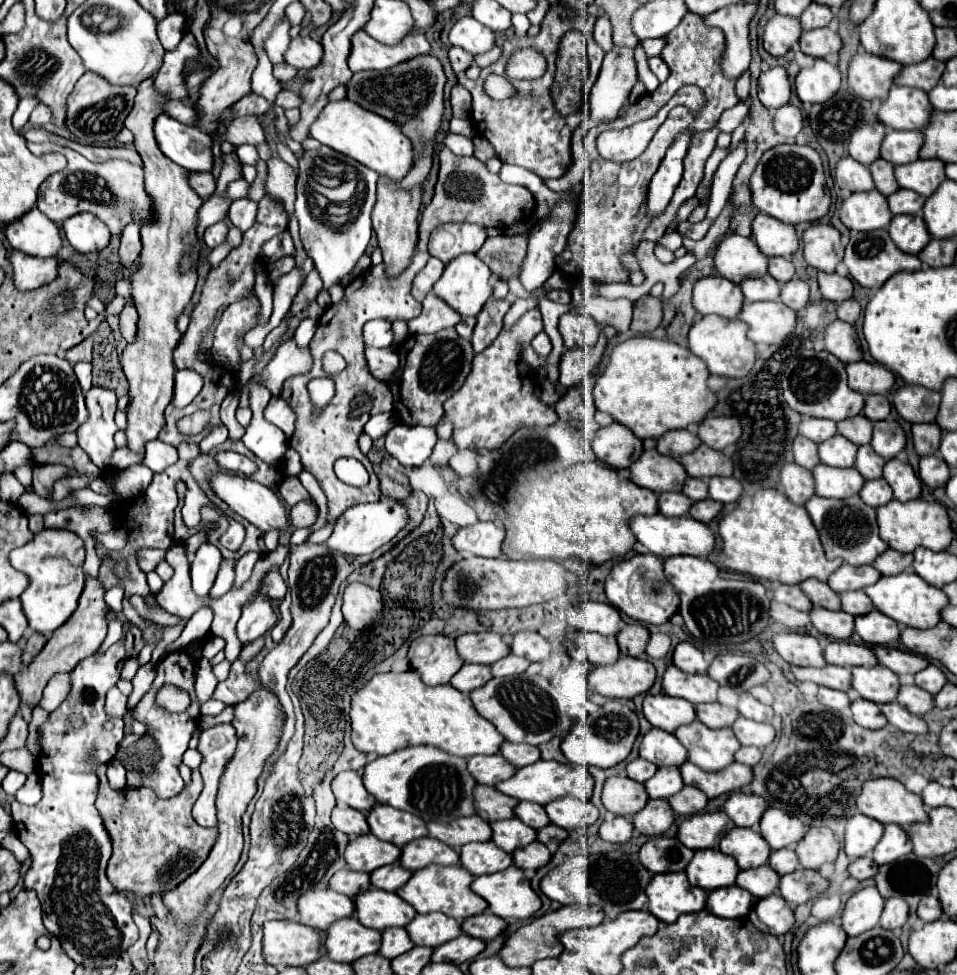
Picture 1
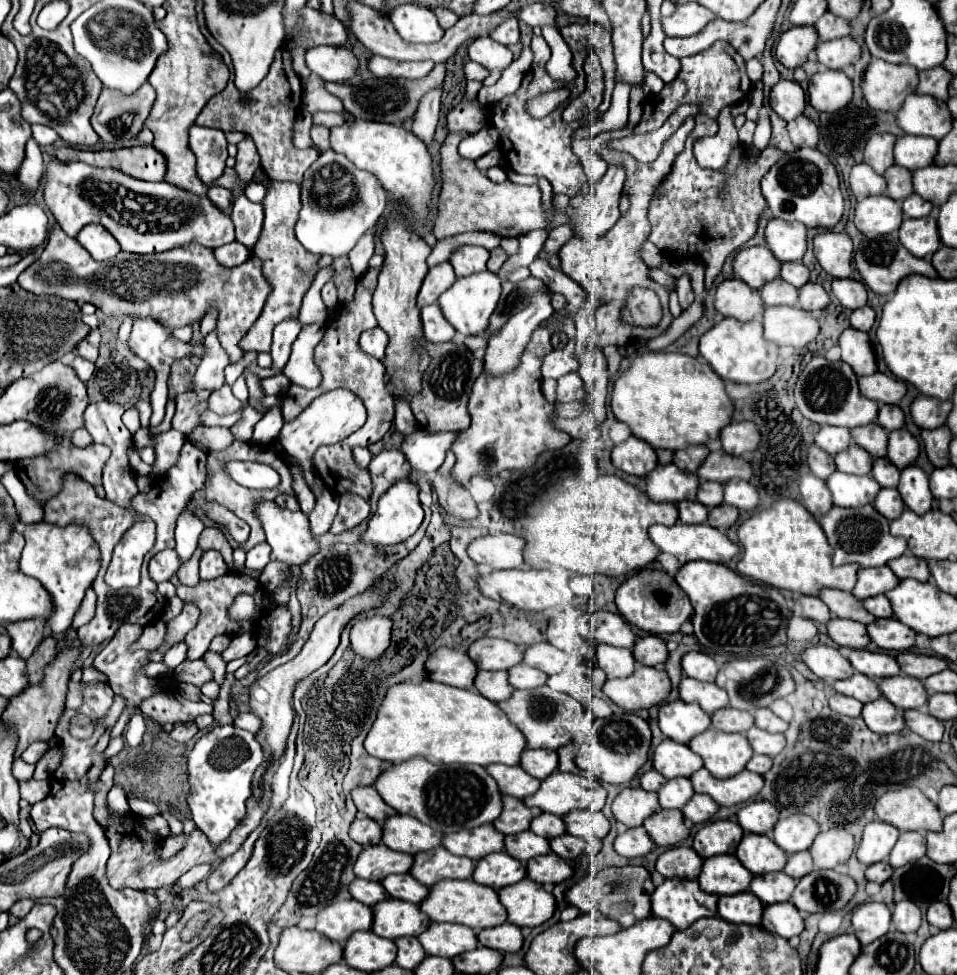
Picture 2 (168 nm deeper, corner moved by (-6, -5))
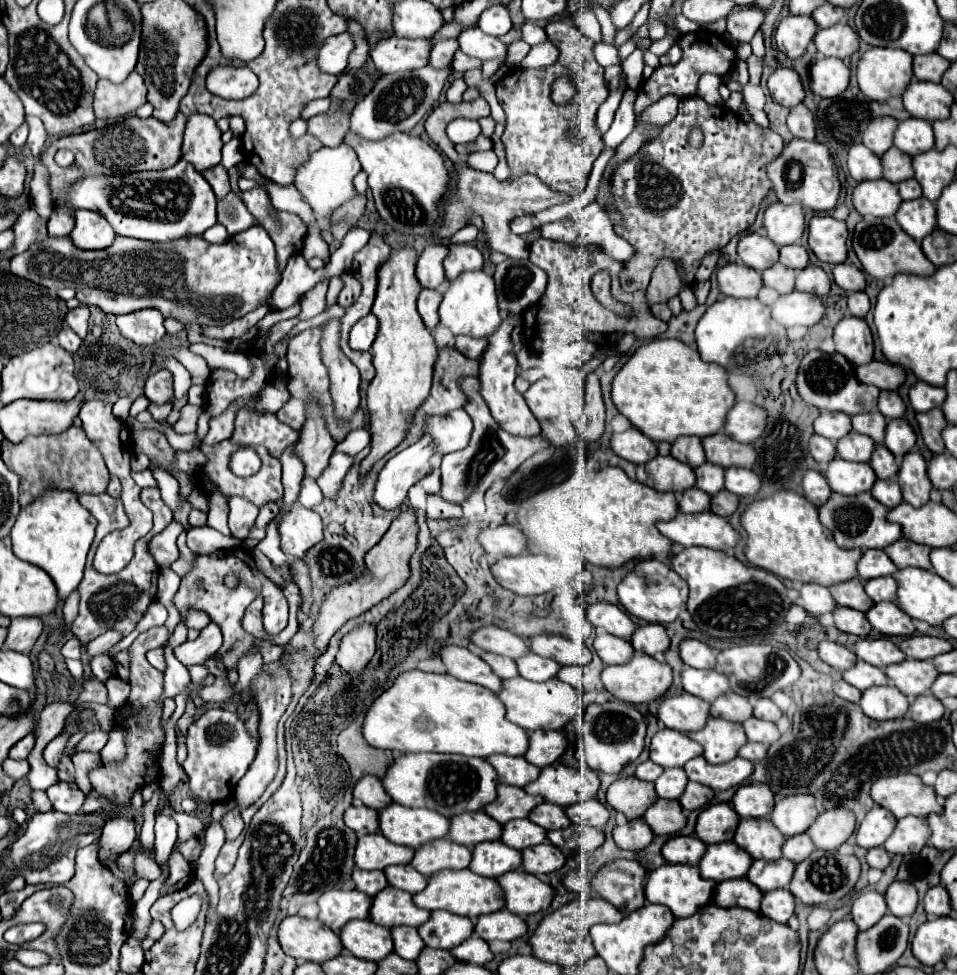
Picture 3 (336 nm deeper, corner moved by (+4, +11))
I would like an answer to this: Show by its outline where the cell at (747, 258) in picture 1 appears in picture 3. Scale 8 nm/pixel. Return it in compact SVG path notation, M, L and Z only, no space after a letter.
M746 234L738 242L738 256L746 266L764 270L778 262L778 246L774 246L766 236Z

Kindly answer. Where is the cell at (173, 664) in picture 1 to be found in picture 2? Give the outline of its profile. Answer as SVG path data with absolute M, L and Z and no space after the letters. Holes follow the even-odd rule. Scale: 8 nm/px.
M122 626L118 630L118 636L112 638L104 648L102 652L94 658L94 668L104 672L108 676L108 684L114 688L114 694L124 698L126 706L128 708L138 708L138 702L150 698L156 690L152 688L152 680L148 680L144 674L138 674L138 668L144 664L143 657L149 657L149 653L146 650L136 650L128 652L128 646L136 641L143 632L143 628L140 626ZM138 663L138 664L135 664Z

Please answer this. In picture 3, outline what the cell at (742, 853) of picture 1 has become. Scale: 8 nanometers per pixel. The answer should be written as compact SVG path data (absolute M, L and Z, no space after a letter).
M768 818L740 819L734 834L734 842L744 848L754 860L776 860L782 856L784 834L778 832L776 826Z

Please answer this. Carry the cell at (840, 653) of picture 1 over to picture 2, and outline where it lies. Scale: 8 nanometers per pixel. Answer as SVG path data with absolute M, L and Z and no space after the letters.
M852 650L848 660L854 666L854 670L858 670L860 674L866 674L868 678L874 678L874 680L882 680L888 676L900 674L900 666L898 666L896 658L888 652Z

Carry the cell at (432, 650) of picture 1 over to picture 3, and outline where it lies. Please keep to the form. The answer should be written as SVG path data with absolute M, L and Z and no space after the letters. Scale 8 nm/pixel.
M442 646L436 656L444 662L448 674L466 682L476 682L492 692L500 692L502 680L496 678L496 674L492 674L492 670L484 666L484 660L472 654L468 648Z

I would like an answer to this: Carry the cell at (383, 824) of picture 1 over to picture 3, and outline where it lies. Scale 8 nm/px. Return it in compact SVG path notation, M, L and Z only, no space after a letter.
M396 802L378 810L378 822L382 834L390 842L408 848L418 848L428 840L444 838L450 828L450 820L438 812L428 808L408 808Z

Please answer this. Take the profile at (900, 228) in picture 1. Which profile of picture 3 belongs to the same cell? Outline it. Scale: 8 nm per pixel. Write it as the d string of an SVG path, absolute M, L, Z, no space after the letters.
M924 196L902 202L896 212L896 220L908 236L912 236L916 242L920 242L936 226L936 206Z

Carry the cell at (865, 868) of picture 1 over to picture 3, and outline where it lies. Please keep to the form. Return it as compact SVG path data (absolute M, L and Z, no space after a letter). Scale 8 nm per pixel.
M878 846L878 848L870 848L868 854L866 854L866 862L870 868L878 868L878 870L884 870L888 864L890 864L890 854Z

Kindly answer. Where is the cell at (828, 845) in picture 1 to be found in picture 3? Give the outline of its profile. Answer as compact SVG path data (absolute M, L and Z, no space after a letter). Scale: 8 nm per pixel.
M834 808L818 814L818 818L810 824L806 834L812 838L814 846L820 850L836 850L844 844L854 832L856 820L852 812L844 808Z

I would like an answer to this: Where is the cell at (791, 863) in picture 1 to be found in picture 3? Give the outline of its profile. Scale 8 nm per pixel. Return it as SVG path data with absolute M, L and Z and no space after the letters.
M798 834L798 836L786 838L786 842L784 842L784 846L782 846L782 856L788 858L790 862L798 864L798 862L804 860L812 850L814 850L812 840L810 840L806 834Z

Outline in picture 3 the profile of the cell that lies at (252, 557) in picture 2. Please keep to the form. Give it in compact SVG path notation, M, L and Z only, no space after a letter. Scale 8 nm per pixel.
M234 496L230 502L230 520L228 520L228 526L232 530L232 536L236 540L246 540L254 528L254 522L256 522L256 516L258 516L258 506L254 506L252 502L244 500L244 498L238 498Z

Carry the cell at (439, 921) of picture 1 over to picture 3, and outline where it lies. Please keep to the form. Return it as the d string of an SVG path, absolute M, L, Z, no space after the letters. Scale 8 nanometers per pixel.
M434 910L428 922L418 926L418 934L430 948L452 950L456 944L472 936L474 924L470 918L452 914L448 910Z

